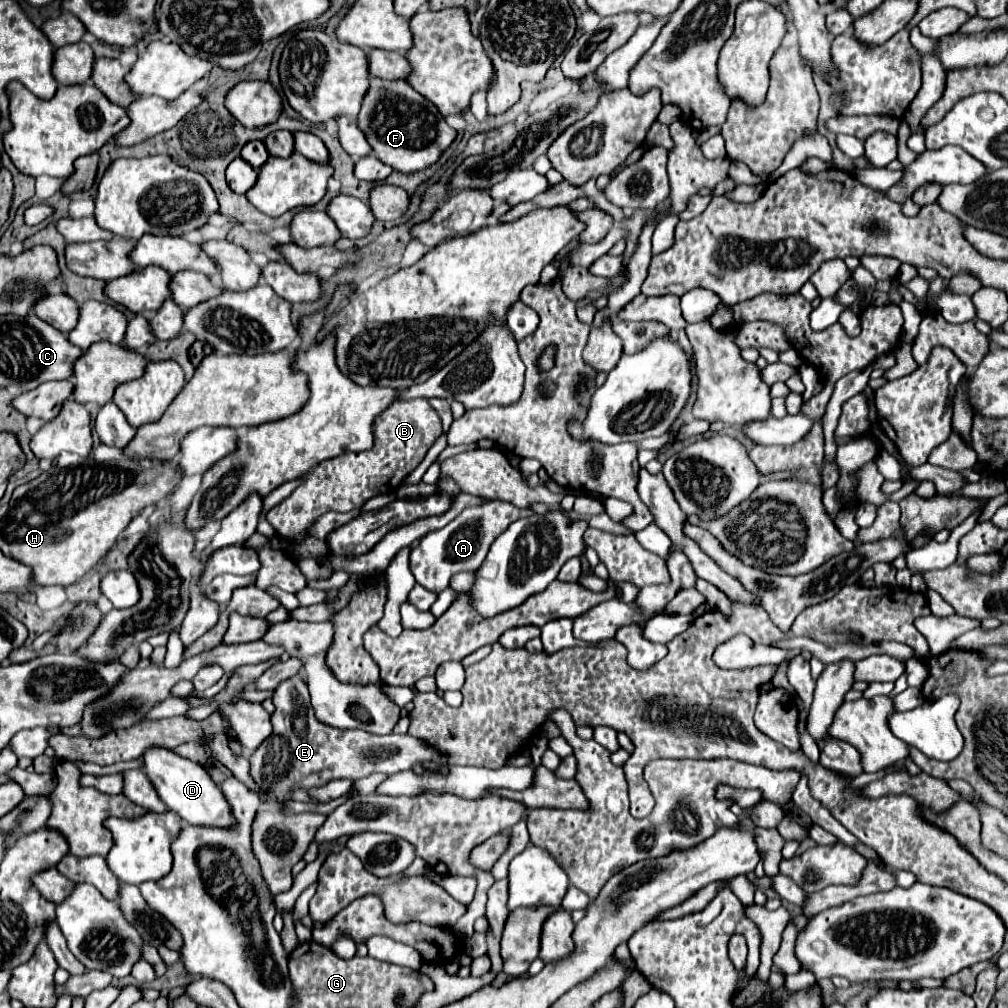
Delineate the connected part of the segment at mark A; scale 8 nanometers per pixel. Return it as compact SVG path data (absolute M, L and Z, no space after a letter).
M482 502L478 506L464 508L450 524L440 530L428 532L416 548L410 552L410 570L416 582L432 592L442 592L448 588L448 582L458 572L472 572L484 562L492 542L514 522L520 518L532 516L534 510L520 510L508 502Z

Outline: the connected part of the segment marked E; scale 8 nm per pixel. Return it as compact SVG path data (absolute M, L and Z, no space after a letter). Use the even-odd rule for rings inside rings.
M290 678L276 688L272 698L276 712L272 714L274 734L262 742L262 746L250 758L250 776L252 780L266 792L274 792L276 800L284 804L290 800L290 792L294 788L322 788L330 780L350 778L358 780L370 776L374 772L396 774L404 770L422 770L420 762L432 760L442 764L444 768L446 758L442 758L434 748L422 746L418 738L410 738L406 734L388 734L376 736L364 730L338 730L326 726L316 720L314 708L310 704L310 694L306 684L298 678Z

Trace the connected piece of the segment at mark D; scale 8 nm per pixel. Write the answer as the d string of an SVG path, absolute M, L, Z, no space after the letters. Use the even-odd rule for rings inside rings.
M150 748L144 754L144 772L156 786L158 796L162 802L180 814L182 820L186 820L192 826L212 826L212 828L234 828L236 820L232 816L230 804L226 802L226 796L222 790L214 784L210 774L206 772L204 766L186 760L172 750L162 750L162 748Z

